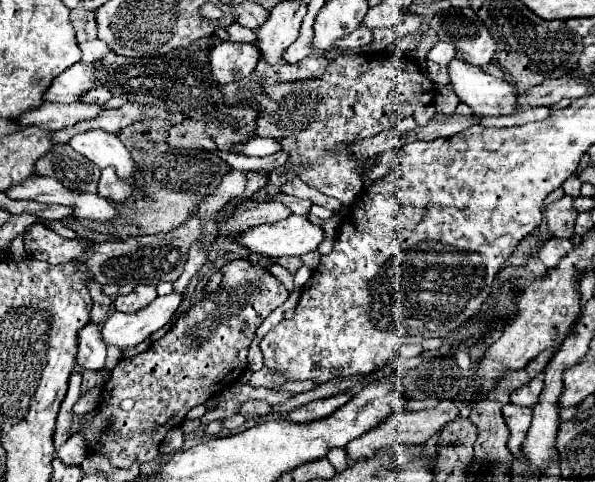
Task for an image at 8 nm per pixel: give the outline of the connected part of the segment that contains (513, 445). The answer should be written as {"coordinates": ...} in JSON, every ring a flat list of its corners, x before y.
{"coordinates":[[507,402,503,406,503,416,505,416,505,422,511,430,511,438,509,438,509,450,515,458,519,458,521,454,521,442,529,430,529,424,531,424,531,408,527,406,517,406,517,404,511,404]]}

